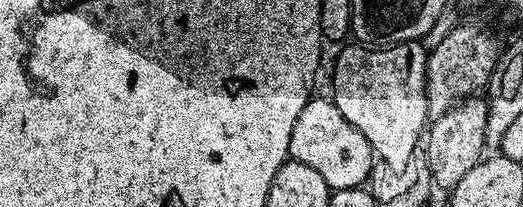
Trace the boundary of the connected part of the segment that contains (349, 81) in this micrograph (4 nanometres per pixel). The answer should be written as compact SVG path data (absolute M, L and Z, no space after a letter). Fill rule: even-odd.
M407 40L405 43L387 45L376 48L367 48L360 44L353 44L354 46L346 47L338 56L334 70L332 72L332 92L330 92L331 99L334 100L338 110L341 111L342 116L356 129L360 130L362 136L370 142L370 146L381 163L384 163L391 172L401 171L406 166L406 162L413 159L415 155L414 148L419 147L421 143L425 128L428 124L428 107L426 106L425 98L425 67L428 65L428 51L423 48L421 41Z

